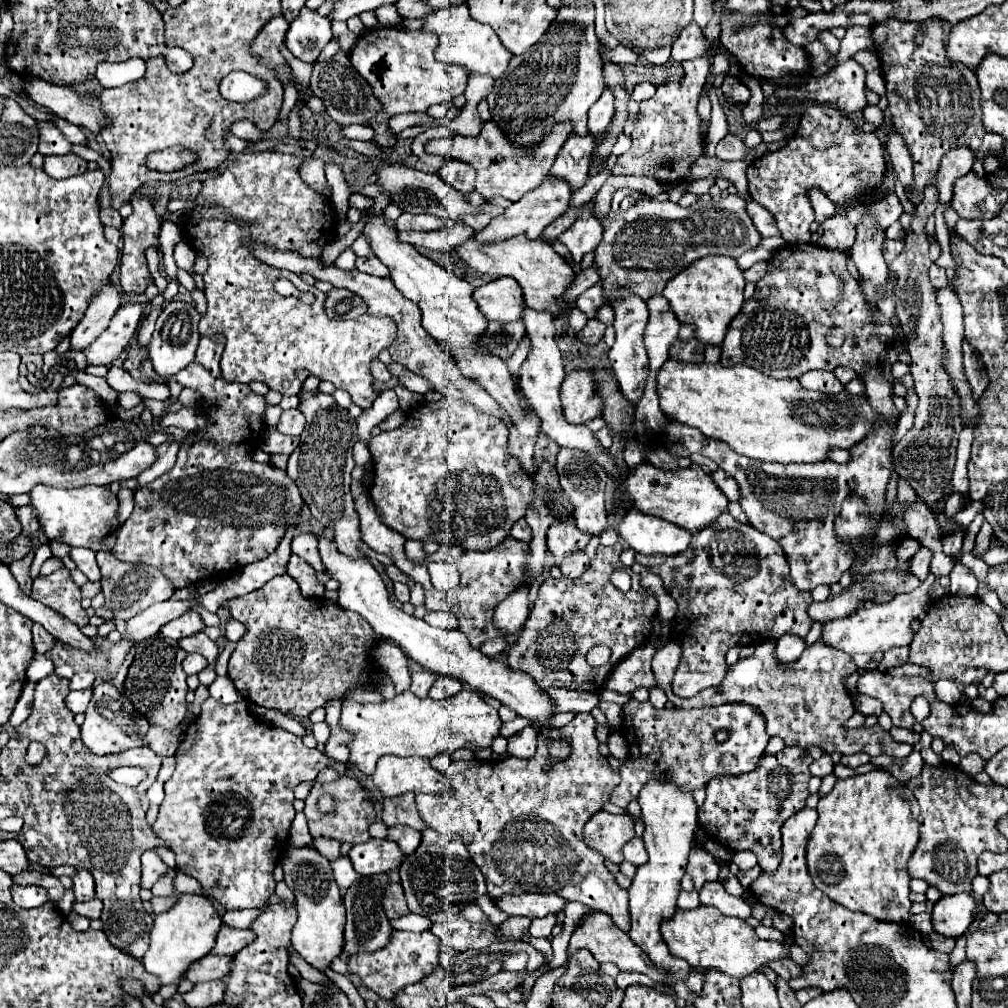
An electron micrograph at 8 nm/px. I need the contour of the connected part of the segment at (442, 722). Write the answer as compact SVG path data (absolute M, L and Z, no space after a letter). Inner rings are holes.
M463 689L461 693L441 701L433 701L429 697L419 699L407 691L391 701L367 705L347 703L343 707L341 725L355 733L355 741L349 743L349 761L357 765L365 775L375 771L375 763L383 755L421 755L431 759L439 753L455 753L461 747L471 751L491 747L503 725L497 709L487 705L483 697L471 689Z

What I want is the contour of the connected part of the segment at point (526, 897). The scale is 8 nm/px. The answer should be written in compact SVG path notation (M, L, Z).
M521 893L521 895L505 895L495 903L507 915L523 915L529 919L547 917L549 913L559 913L565 909L567 901L557 897L555 893Z

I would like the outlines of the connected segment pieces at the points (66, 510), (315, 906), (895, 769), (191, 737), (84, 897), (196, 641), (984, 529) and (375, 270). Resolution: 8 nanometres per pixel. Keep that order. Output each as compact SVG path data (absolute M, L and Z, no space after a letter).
M47 485L33 487L31 507L39 513L39 523L49 539L67 543L69 547L85 547L91 551L111 551L117 541L117 531L121 527L117 509L119 501L109 487L77 487L77 489L57 489Z
M291 847L283 871L285 871L285 883L297 897L297 911L299 911L299 919L291 935L291 945L313 969L325 971L331 967L333 959L341 955L341 945L345 945L343 939L345 907L339 887L333 879L331 865L313 847L301 847L301 849Z
M913 751L905 759L895 759L895 757L889 757L889 755L881 755L879 763L881 763L881 769L889 771L897 781L907 783L911 777L915 777L917 773L921 773L923 757L919 755L919 751Z
M215 699L203 703L201 715L187 727L175 753L177 767L165 783L165 799L153 825L155 833L173 847L177 867L195 877L205 893L219 901L225 911L263 907L275 891L273 869L287 849L293 823L293 791L299 783L315 779L329 765L327 755L307 749L293 733L259 721L247 701L223 705Z
M77 869L73 875L73 891L77 901L89 901L95 897L95 883L87 869Z
M201 631L201 633L195 633L191 637L185 637L179 641L179 645L187 651L187 653L201 653L209 663L213 663L217 659L217 645Z
M984 522L975 540L975 547L972 551L975 557L980 558L989 549L993 539L993 530L989 523Z
M369 255L369 257L357 257L357 265L355 265L359 271L367 273L367 275L377 275L377 277L389 277L389 271L387 267L383 267L383 263Z

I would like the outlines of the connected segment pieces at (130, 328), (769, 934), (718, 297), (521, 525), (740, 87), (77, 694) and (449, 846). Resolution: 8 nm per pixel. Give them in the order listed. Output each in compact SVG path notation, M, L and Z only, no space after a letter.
M129 301L125 307L117 309L109 327L93 341L83 353L87 355L89 365L109 365L115 361L131 343L139 321L143 315L143 305Z
M757 925L757 927L755 927L755 931L757 931L757 935L759 935L759 937L763 937L763 939L777 939L777 941L785 941L783 933L781 933L781 931L777 931L775 927Z
M705 257L673 277L663 295L669 299L679 323L695 325L695 339L705 345L721 345L729 323L743 307L743 271L733 257Z
M519 519L515 525L513 525L513 529L511 529L511 537L515 537L515 539L521 539L521 541L525 541L525 543L529 543L531 541L531 529L527 527L527 521L523 519Z
M735 77L725 79L723 85L721 85L721 91L723 91L723 95L731 97L735 103L743 103L743 105L745 105L745 103L749 101L749 97L751 97L749 89L747 89L741 81L737 81Z
M85 689L85 691L71 691L69 697L65 699L67 707L73 711L73 713L85 713L89 701L91 701L91 695L93 695L93 689Z
M423 829L421 845L413 855L405 857L399 867L399 875L409 911L429 917L431 923L439 923L449 915L461 913L467 905L475 903L479 895L485 895L485 877L475 865L469 865L469 853L463 841L451 839L445 843L445 839L433 829Z

